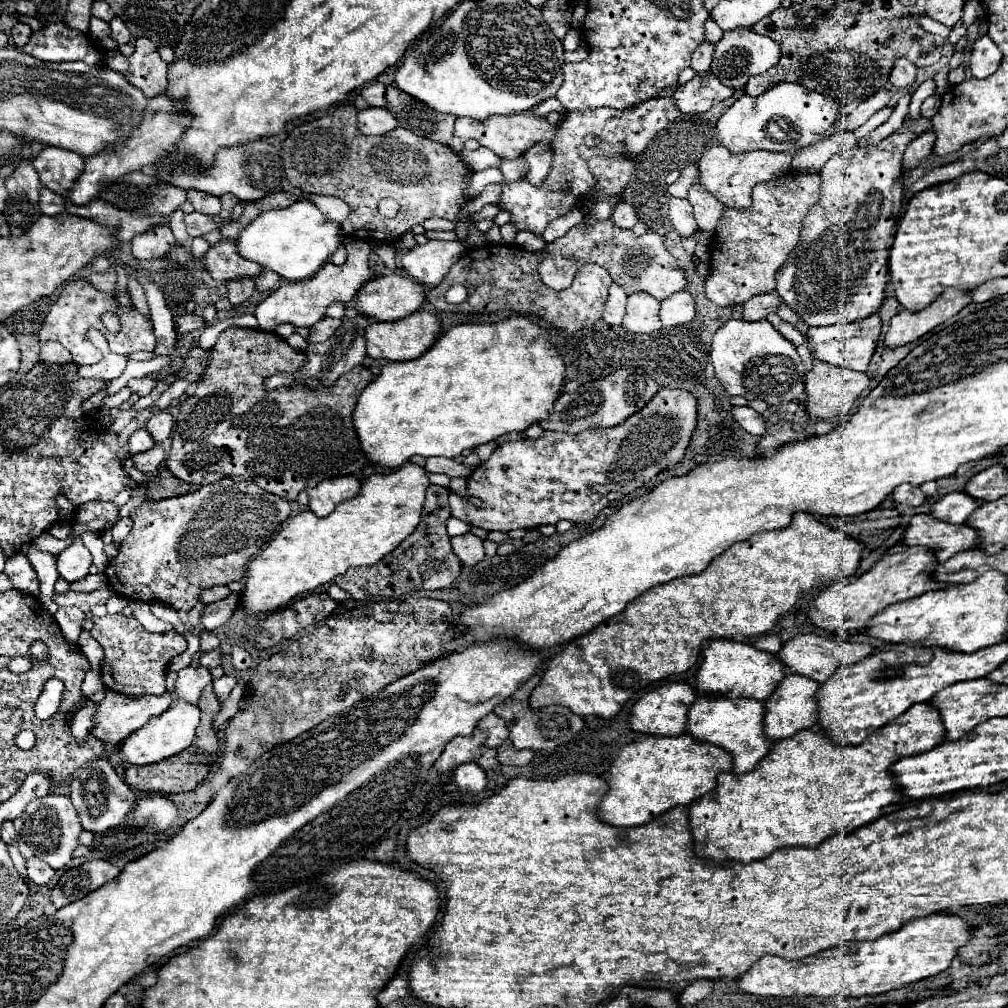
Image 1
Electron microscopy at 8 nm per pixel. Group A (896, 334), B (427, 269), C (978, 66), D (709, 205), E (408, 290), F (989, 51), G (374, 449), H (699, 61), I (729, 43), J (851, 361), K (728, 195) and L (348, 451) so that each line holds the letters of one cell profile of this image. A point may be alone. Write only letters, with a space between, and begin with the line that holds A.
A
B
C F
D
E
G
H
I
J
K
L

